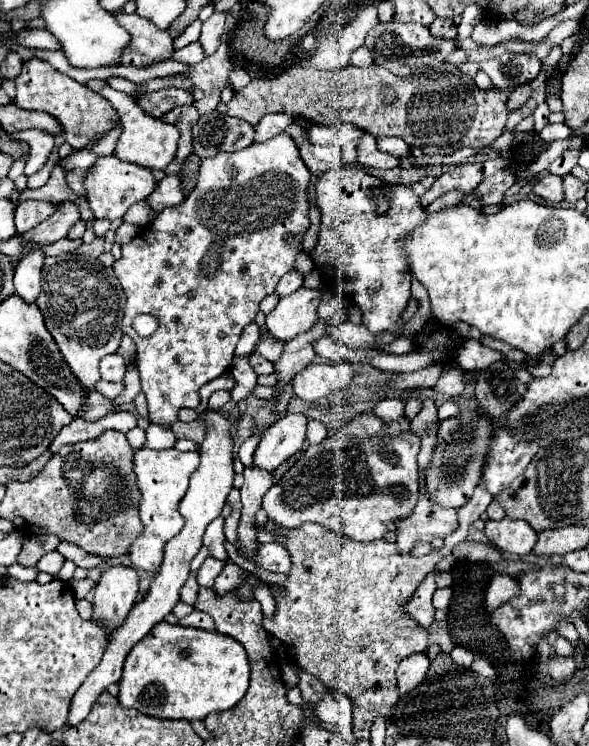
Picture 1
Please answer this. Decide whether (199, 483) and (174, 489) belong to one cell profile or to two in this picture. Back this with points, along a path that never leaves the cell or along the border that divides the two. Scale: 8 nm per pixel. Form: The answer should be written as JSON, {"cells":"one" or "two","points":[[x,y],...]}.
{"cells":"two","points":[[160,568],[166,544],[174,536],[177,536],[185,526],[185,520],[180,514],[179,505],[189,488],[191,475],[199,466],[199,451]]}

